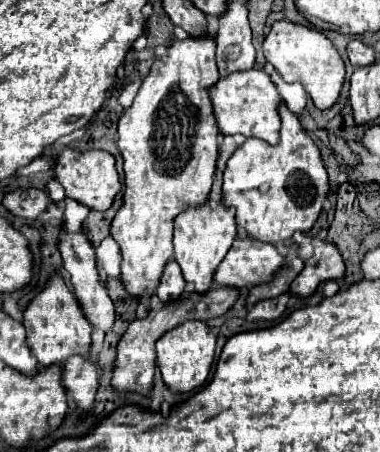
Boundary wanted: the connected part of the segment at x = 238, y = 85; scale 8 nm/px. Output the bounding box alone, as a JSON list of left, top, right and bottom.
[211,69,283,145]

